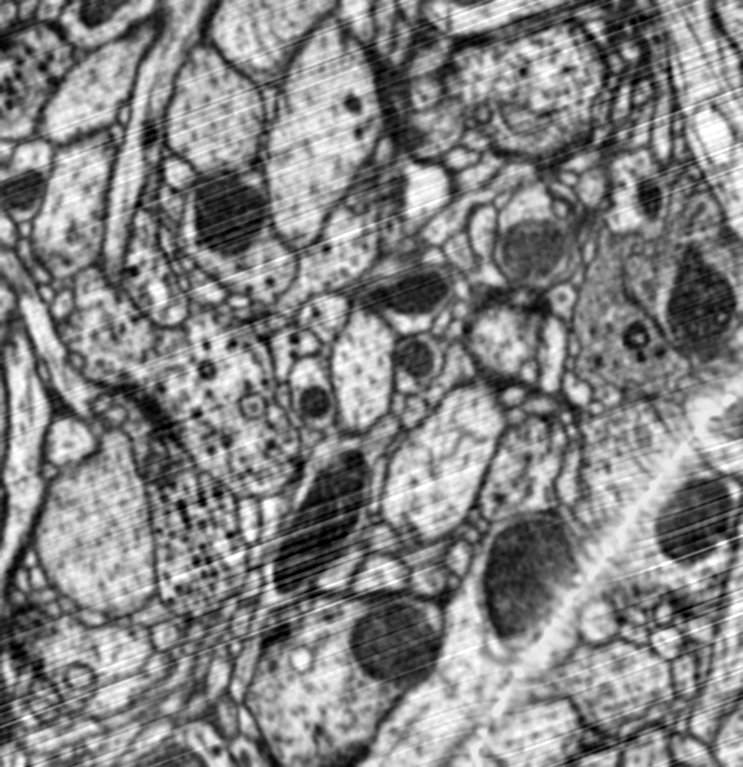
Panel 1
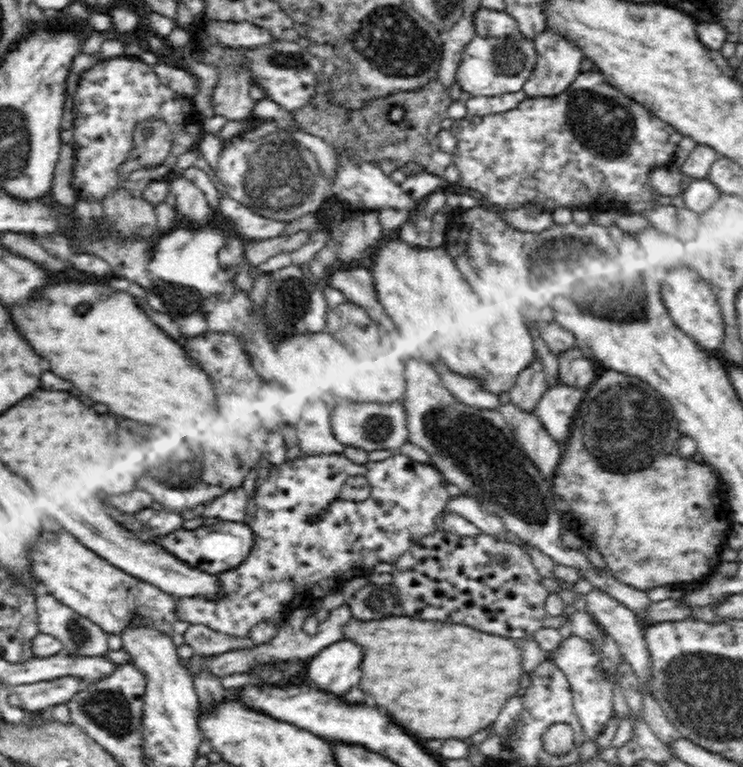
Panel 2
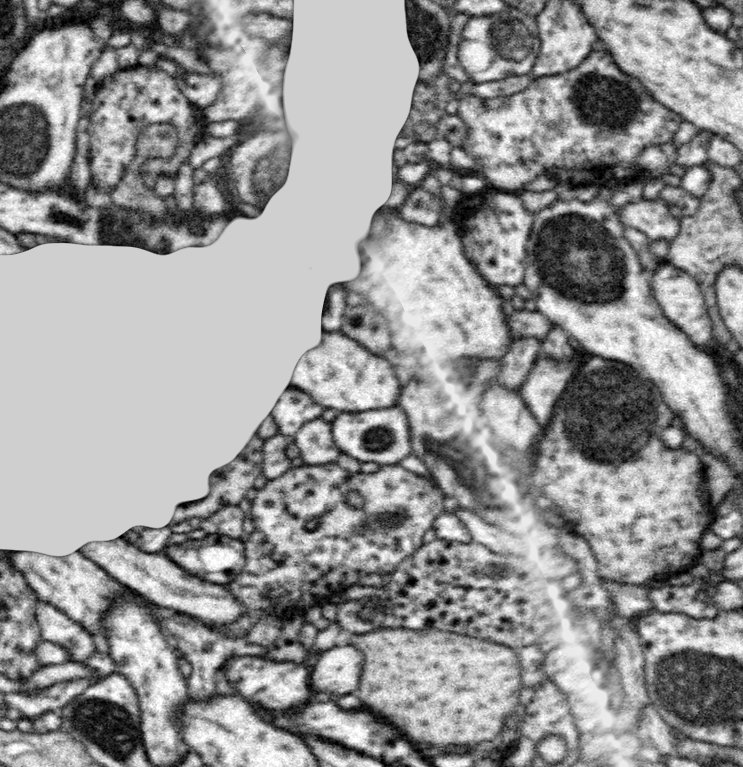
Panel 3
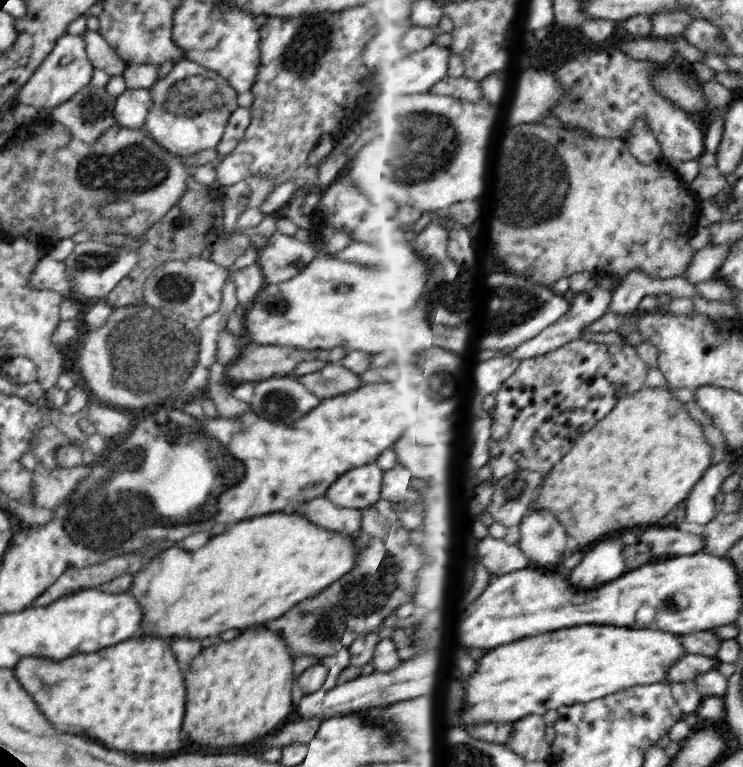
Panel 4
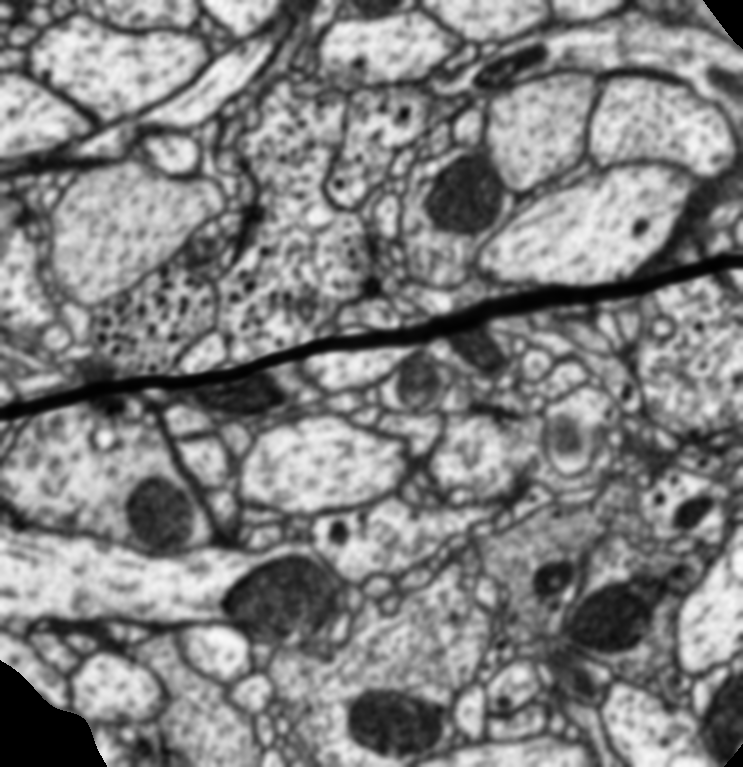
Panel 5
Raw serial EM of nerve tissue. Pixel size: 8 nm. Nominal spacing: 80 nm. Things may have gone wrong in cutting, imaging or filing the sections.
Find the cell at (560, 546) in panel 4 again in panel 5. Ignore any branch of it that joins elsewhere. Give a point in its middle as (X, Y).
(175, 154)

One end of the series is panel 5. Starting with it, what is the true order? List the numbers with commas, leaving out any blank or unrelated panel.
5, 1, 2, 3, 4

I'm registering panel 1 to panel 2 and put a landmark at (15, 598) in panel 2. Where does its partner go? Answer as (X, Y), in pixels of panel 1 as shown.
(44, 113)

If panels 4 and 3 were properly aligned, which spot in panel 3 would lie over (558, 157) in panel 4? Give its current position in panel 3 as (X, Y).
(650, 426)

